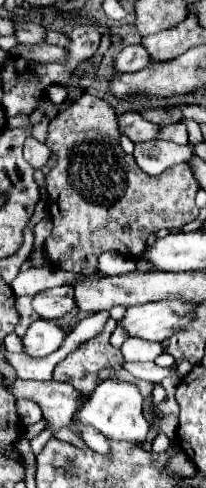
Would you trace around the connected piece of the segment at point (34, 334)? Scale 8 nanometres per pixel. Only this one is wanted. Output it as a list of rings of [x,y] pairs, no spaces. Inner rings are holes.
[[[36,320],[22,336],[22,346],[24,346],[22,352],[32,358],[42,358],[56,352],[62,342],[64,342],[62,326],[50,320]]]

